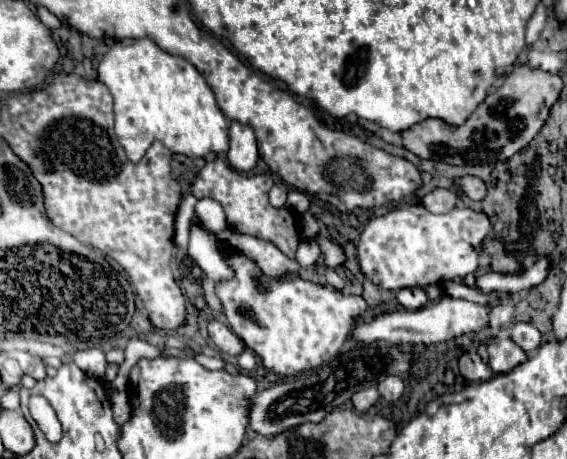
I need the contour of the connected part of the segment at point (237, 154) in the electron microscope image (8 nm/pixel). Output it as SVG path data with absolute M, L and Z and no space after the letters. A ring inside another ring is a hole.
M234 122L230 126L230 150L228 150L228 162L240 170L250 172L258 162L258 146L256 136L250 126Z

